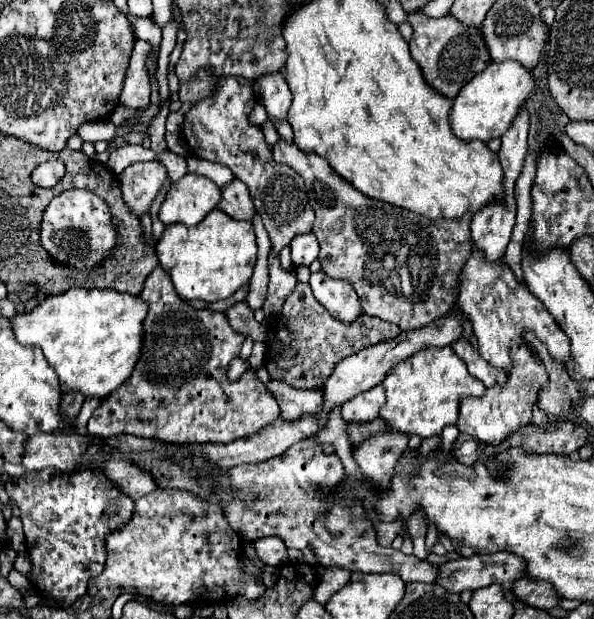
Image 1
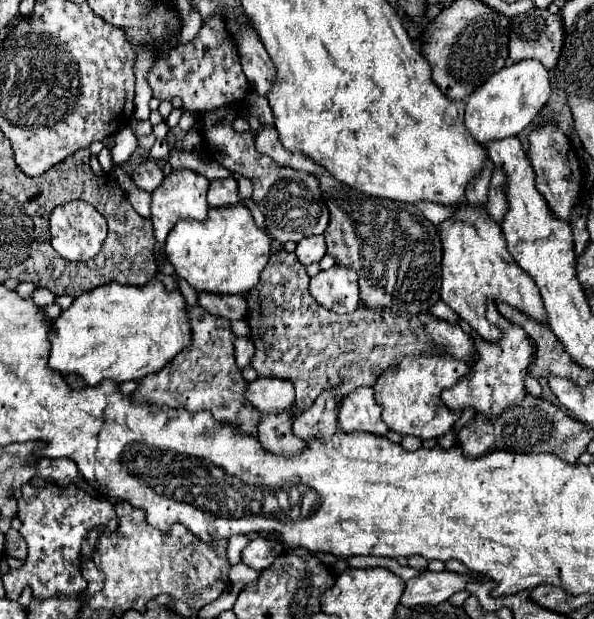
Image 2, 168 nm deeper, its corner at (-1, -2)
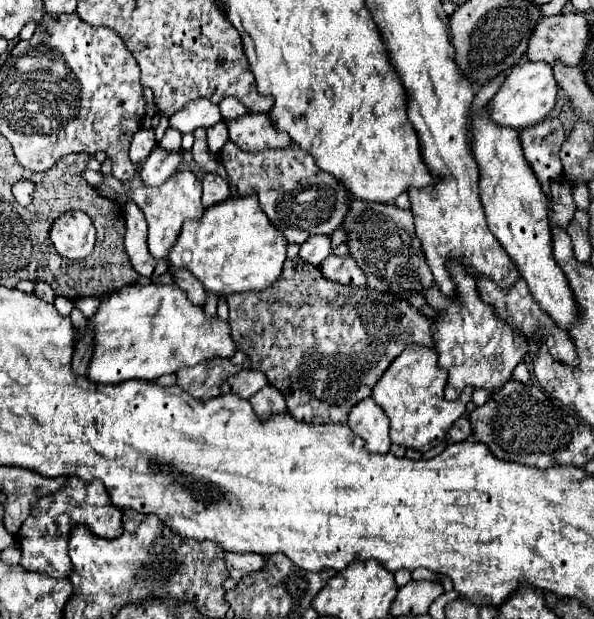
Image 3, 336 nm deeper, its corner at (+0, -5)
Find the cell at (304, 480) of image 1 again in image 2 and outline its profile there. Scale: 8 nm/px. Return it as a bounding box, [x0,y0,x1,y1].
[258,415,308,457]

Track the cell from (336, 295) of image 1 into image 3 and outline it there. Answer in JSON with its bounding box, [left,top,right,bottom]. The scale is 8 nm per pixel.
[321,254,367,286]

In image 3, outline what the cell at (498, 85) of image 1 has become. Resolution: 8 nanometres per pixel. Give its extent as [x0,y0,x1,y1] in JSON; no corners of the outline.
[489,62,557,130]

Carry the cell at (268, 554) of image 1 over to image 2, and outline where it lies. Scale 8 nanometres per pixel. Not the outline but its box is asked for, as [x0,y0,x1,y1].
[242,537,284,571]

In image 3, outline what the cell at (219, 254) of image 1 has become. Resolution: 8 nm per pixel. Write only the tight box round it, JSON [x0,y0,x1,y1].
[169,196,287,294]

